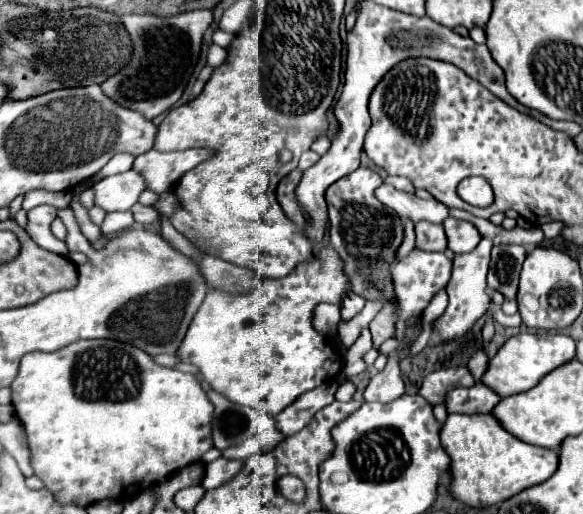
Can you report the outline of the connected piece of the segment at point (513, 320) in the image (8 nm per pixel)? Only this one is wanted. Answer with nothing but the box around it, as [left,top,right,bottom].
[494,310,522,328]

